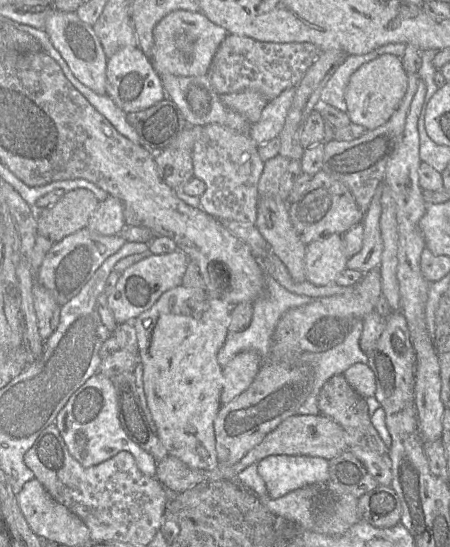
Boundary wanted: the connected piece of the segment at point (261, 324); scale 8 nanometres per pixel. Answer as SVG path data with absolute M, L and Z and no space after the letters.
M264 273L264 282L263 293L253 302L254 310L250 326L242 332L229 331L224 345L218 352L217 360L222 367L225 367L238 353L248 350L256 351L260 355L263 364L265 358L268 357L270 353L275 328L284 313L291 308L306 305L316 299L288 291L269 273Z

